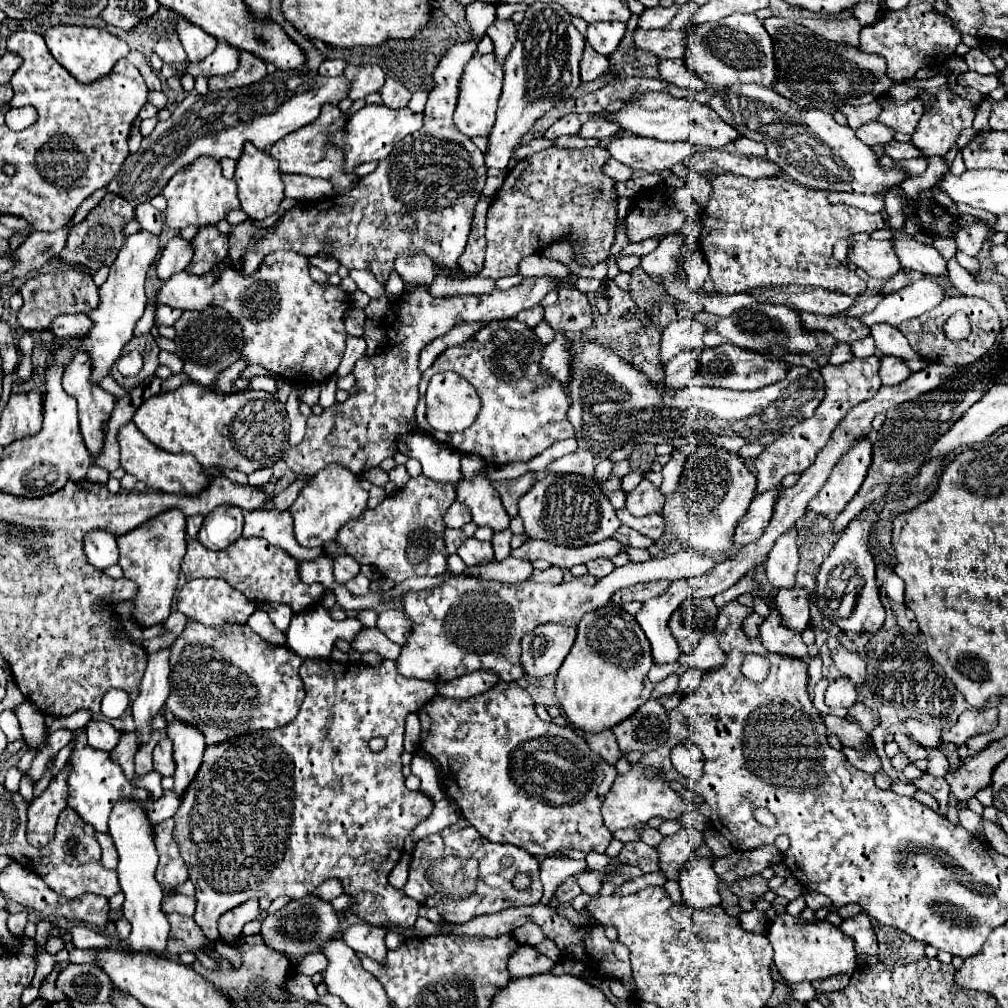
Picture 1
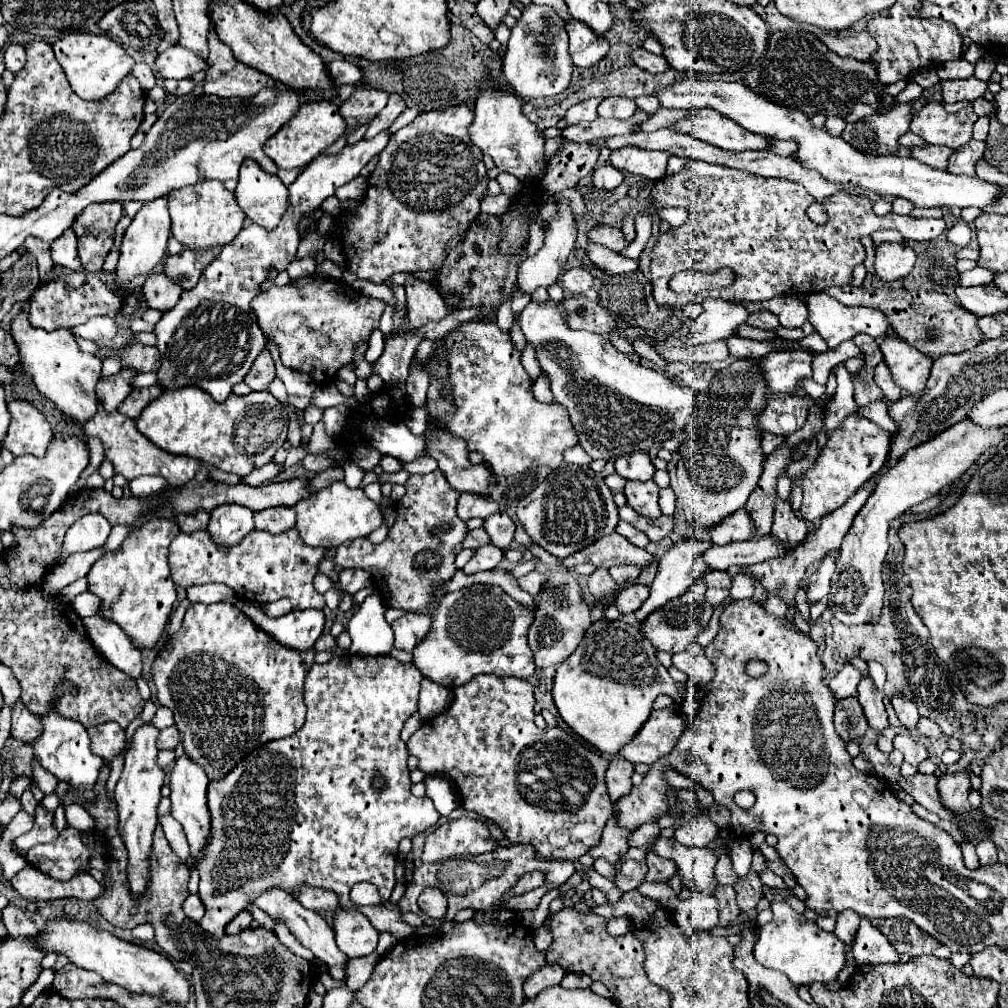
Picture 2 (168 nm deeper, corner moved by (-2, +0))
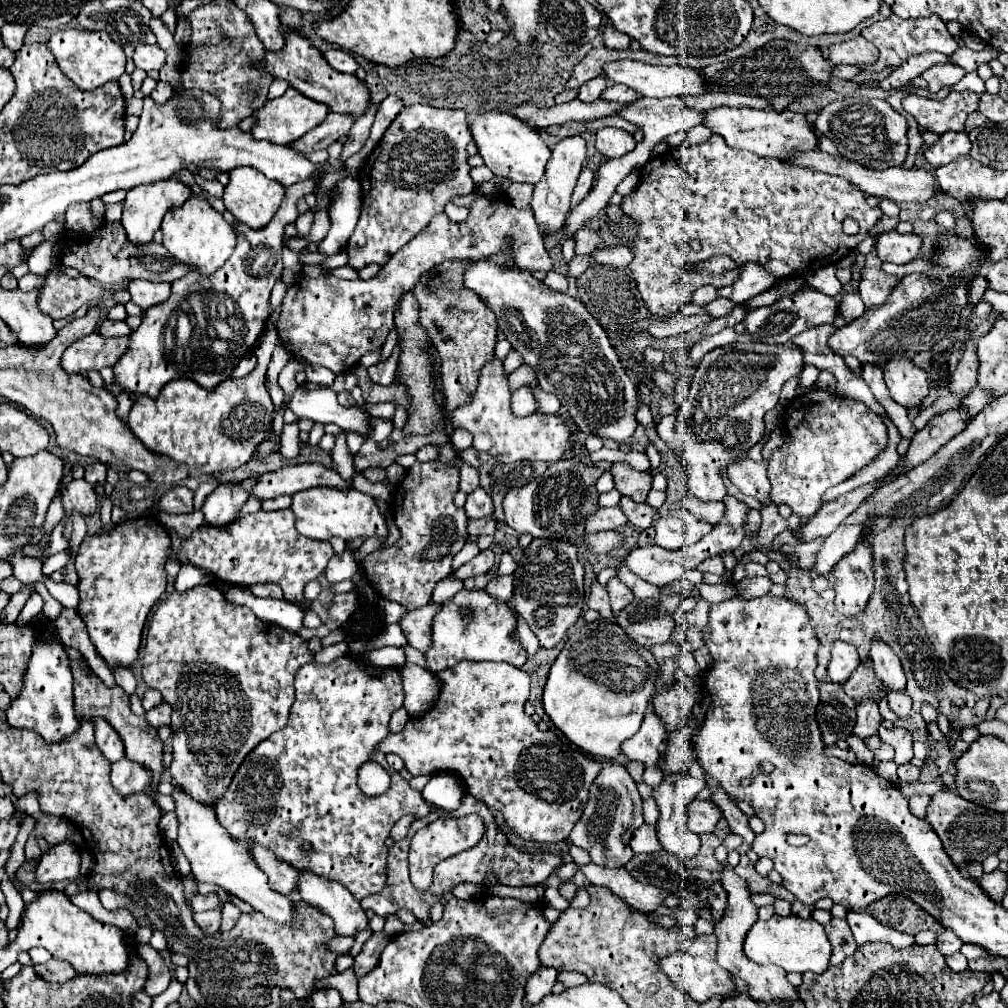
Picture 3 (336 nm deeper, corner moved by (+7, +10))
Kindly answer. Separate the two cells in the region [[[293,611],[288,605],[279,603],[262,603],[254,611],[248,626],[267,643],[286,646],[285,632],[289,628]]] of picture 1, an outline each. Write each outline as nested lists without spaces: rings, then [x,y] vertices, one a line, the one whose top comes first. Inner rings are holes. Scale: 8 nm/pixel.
[[[262,603],[258,605],[258,609],[265,611],[269,615],[269,618],[271,618],[273,626],[278,631],[282,631],[283,634],[286,632],[286,628],[289,628],[290,619],[294,615],[288,605],[279,603]]]
[[[257,609],[254,611],[254,615],[251,616],[250,621],[248,621],[248,626],[251,626],[251,629],[267,643],[271,645],[286,646],[286,637],[282,631],[273,626],[271,618],[266,614],[265,611]]]

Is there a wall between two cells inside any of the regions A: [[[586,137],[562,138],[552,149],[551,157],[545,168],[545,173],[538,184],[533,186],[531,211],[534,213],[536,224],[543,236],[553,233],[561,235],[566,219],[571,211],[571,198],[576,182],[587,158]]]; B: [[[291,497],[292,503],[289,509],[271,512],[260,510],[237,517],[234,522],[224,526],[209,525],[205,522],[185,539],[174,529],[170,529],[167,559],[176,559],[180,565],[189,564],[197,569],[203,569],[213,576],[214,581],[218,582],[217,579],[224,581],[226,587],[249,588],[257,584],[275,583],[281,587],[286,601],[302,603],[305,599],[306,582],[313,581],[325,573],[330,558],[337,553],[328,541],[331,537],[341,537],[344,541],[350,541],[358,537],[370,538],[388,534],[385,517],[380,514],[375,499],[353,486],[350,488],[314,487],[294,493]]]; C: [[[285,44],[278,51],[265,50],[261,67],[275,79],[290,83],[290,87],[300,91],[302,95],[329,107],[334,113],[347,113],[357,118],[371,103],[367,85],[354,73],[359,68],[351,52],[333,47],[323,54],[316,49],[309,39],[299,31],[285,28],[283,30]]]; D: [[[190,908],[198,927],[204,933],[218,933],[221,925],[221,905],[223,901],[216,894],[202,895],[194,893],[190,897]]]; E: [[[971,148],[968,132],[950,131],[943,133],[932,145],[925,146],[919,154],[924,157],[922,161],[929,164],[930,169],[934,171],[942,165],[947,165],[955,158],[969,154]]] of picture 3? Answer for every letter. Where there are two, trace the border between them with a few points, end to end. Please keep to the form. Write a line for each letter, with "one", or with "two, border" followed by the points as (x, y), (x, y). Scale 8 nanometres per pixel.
A: one
B: two, border (290, 508), (294, 516), (294, 526), (303, 536), (327, 540)
C: two, border (323, 54), (323, 58), (331, 67), (342, 73), (353, 74)
D: two, border (220, 906), (206, 909), (193, 912)
E: one

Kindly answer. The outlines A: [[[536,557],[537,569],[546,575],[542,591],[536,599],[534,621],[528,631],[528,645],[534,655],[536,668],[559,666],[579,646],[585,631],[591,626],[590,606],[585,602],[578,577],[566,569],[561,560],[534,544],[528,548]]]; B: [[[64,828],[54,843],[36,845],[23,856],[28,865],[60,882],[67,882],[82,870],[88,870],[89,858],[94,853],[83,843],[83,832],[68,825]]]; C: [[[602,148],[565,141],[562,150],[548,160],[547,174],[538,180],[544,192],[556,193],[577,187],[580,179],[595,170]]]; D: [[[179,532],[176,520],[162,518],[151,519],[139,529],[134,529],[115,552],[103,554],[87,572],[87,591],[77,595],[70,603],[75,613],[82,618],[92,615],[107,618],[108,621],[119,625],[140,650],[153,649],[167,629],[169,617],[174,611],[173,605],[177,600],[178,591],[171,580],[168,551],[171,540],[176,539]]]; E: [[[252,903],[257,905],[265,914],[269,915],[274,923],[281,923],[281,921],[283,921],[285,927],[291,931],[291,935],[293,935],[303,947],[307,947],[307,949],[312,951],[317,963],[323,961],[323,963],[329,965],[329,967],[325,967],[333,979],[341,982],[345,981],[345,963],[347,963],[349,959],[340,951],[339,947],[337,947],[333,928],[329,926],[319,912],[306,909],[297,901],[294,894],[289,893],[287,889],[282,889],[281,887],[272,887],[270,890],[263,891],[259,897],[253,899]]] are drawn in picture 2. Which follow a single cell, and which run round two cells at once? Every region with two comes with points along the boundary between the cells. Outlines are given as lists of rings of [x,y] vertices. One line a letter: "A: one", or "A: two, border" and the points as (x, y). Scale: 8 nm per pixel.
A: one
B: one
C: one
D: two, border (87, 591), (92, 592), (100, 601), (96, 611), (97, 614)
E: one

